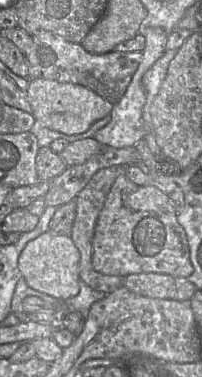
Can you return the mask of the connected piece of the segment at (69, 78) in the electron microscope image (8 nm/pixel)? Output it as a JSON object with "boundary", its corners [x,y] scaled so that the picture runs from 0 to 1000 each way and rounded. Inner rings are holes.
{"boundary":[[[243,82],[158,93],[158,122],[124,143],[144,164],[144,210],[243,210],[421,228],[554,276],[619,249],[663,194],[703,162],[703,138],[579,138],[520,143],[431,138],[396,117],[356,114]]]}

